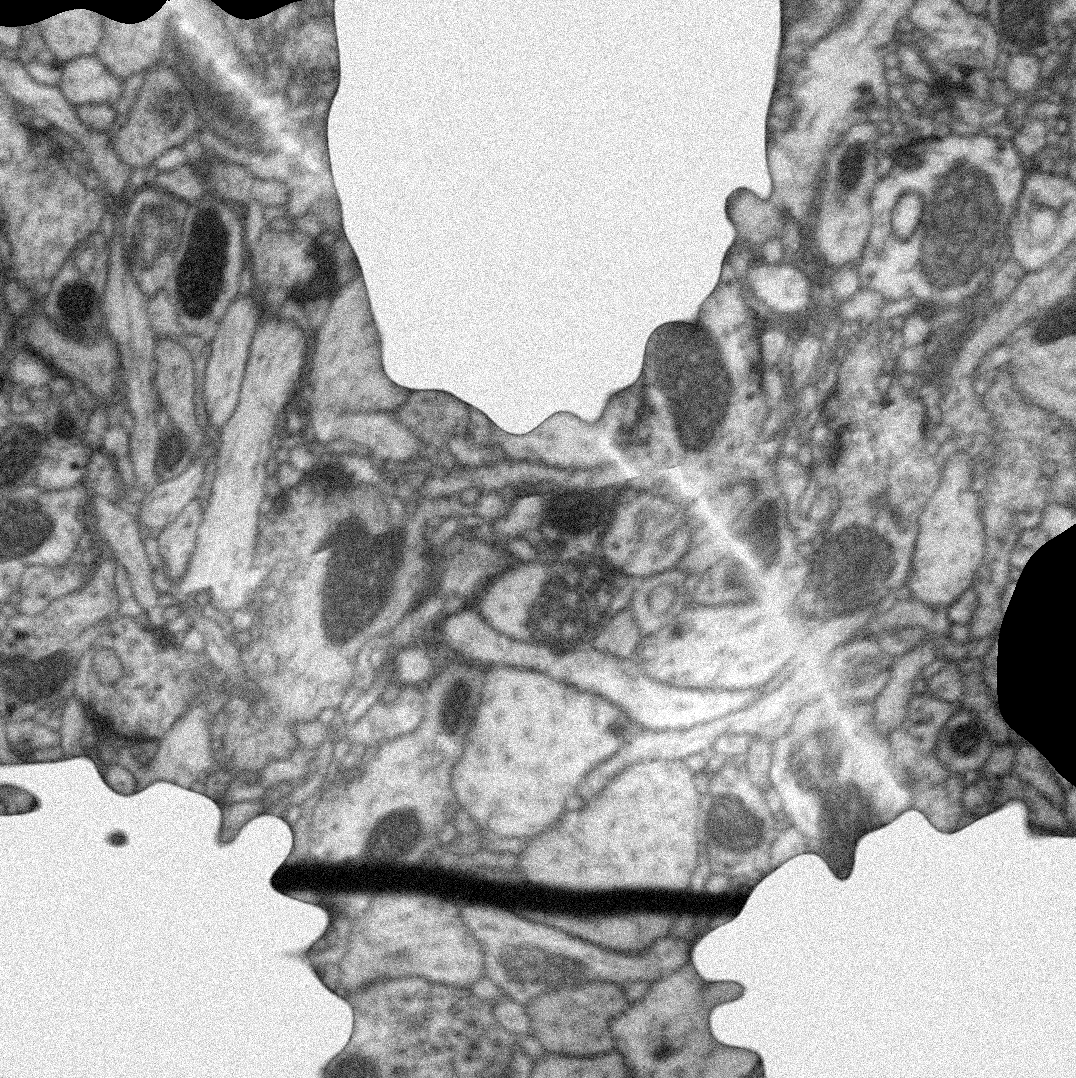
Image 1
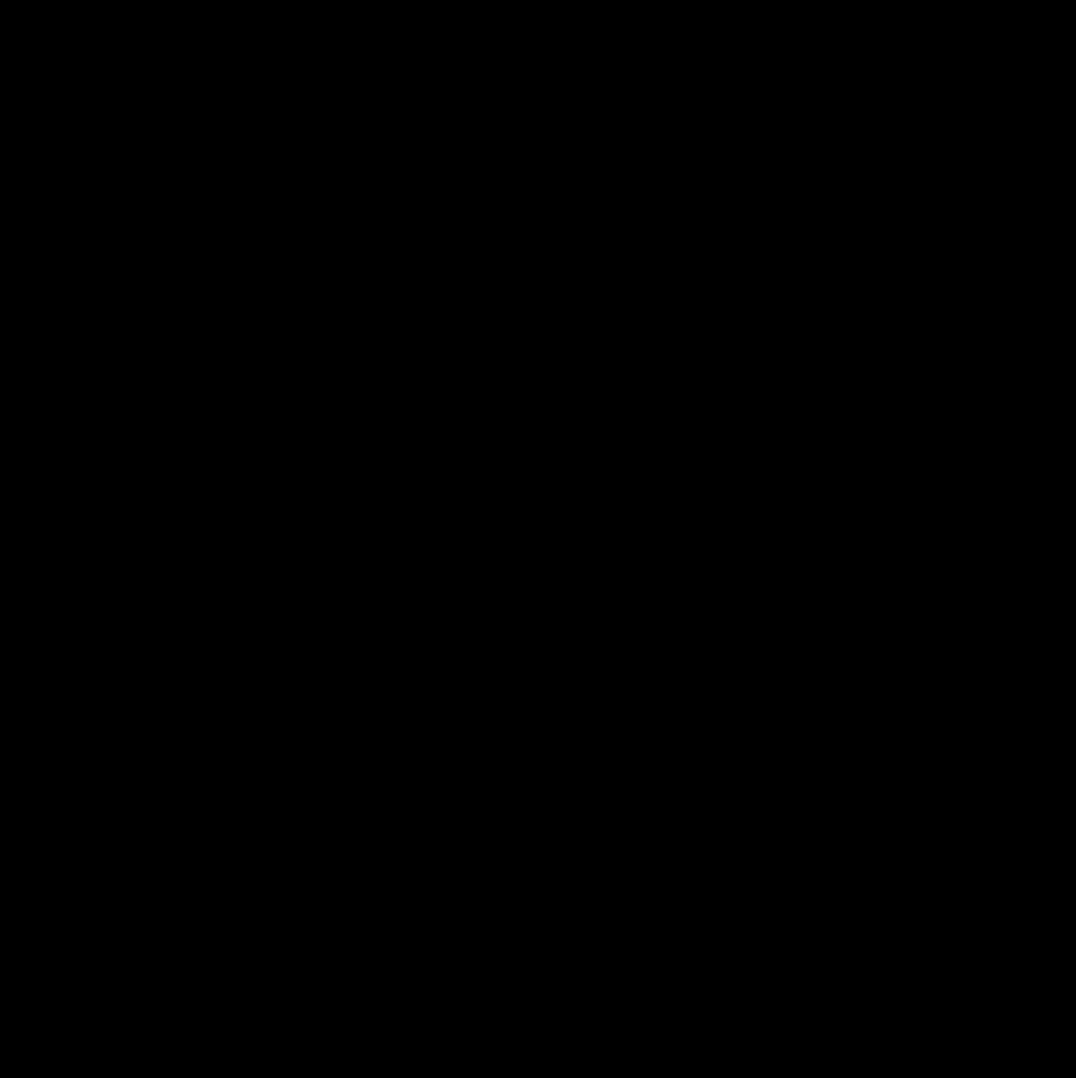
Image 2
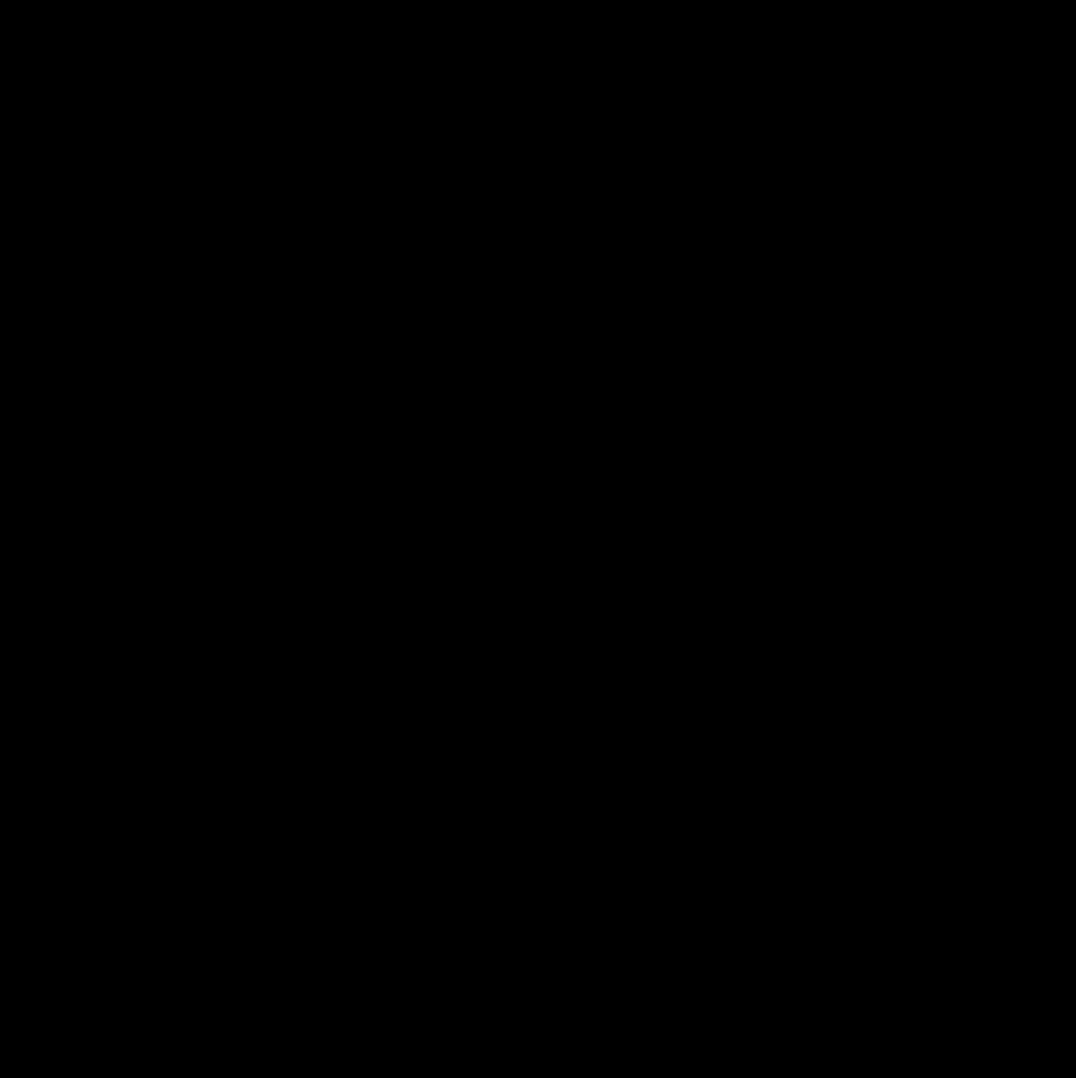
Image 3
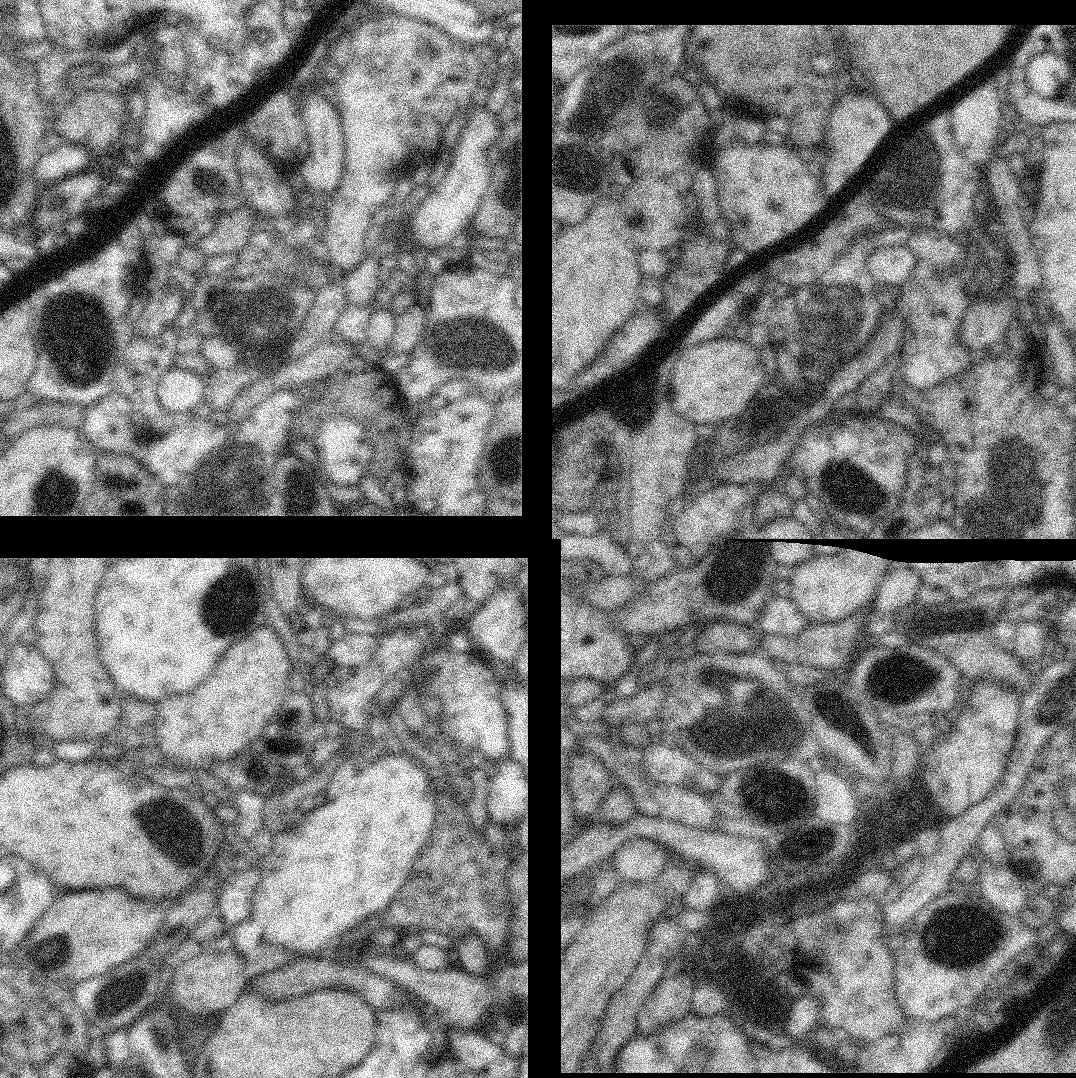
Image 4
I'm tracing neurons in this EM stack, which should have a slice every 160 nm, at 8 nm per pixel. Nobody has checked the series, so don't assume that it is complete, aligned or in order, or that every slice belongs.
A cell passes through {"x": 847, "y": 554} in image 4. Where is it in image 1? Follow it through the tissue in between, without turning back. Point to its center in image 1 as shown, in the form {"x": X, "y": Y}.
{"x": 87, "y": 81}

